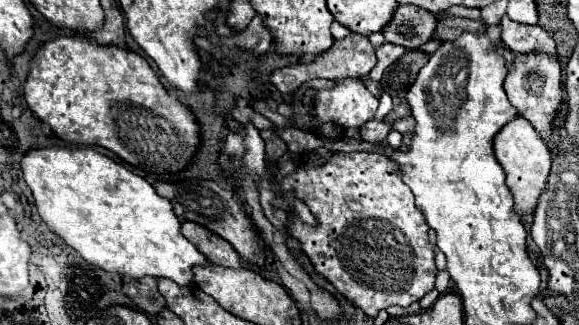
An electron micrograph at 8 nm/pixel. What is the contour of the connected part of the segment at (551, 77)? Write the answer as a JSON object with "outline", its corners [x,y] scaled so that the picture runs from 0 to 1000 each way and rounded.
{"outline":[[[917,157],[917,163],[896,169],[879,200],[879,225],[872,237],[872,286],[883,323],[893,335],[893,348],[907,360],[938,428],[948,428],[955,415],[955,366],[959,366],[962,335],[972,317],[969,212],[965,212],[962,182],[948,175],[938,157]]]}

